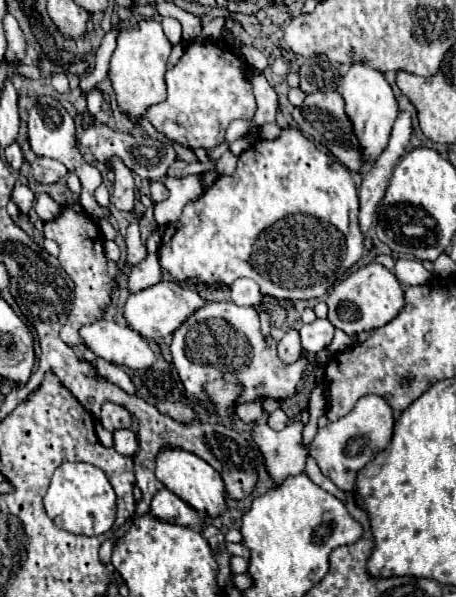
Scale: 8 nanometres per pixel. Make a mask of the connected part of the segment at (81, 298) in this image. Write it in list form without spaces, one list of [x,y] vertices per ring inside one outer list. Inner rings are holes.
[[[79,202],[73,204],[65,204],[61,214],[45,224],[43,230],[45,238],[51,238],[59,244],[59,262],[65,268],[65,272],[73,278],[75,282],[75,302],[73,302],[73,310],[69,314],[67,324],[60,330],[60,338],[70,347],[79,346],[83,343],[79,336],[79,328],[83,328],[85,324],[91,324],[93,320],[103,318],[105,310],[111,306],[111,292],[119,282],[119,266],[117,262],[107,260],[103,244],[105,238],[97,226],[97,222],[83,212]]]

